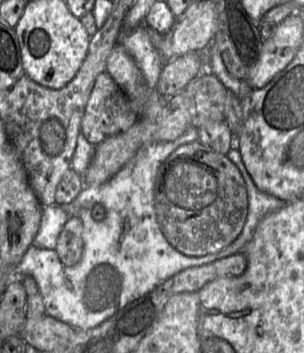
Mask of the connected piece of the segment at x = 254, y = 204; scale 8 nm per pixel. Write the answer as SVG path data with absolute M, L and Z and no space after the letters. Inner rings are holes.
M190 127L174 141L146 145L109 181L98 186L85 185L71 203L60 205L69 216L78 216L83 224L84 249L79 263L66 267L55 250L31 245L16 267L17 277L32 276L35 279L46 315L69 324L75 330L95 328L175 274L240 253L252 239L260 221L287 205L288 202L257 188L235 145L226 156L239 168L248 194L248 215L240 235L217 253L198 257L180 253L169 244L157 223L154 208L156 175L160 165L174 150L198 140L199 129ZM95 204L105 208L103 221L95 221L92 217L91 209Z

